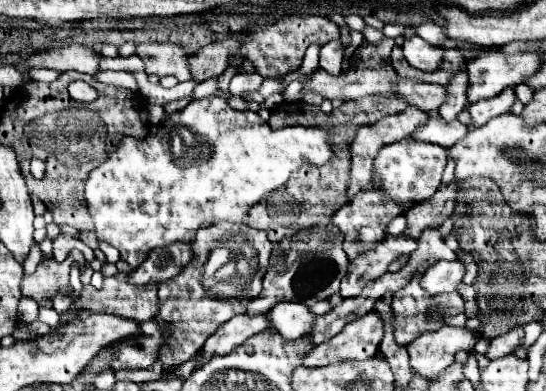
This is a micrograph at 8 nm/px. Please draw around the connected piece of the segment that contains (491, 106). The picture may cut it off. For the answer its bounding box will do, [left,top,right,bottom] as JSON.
[470,89,516,125]

